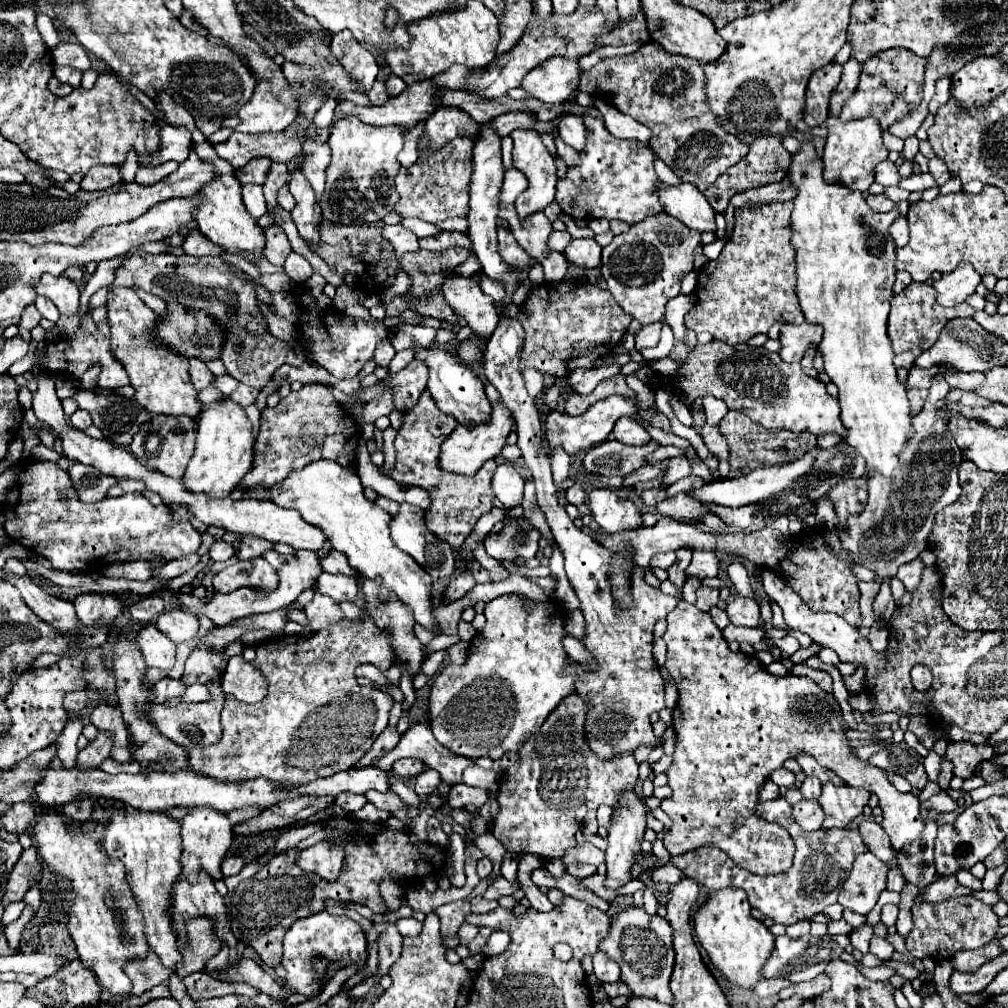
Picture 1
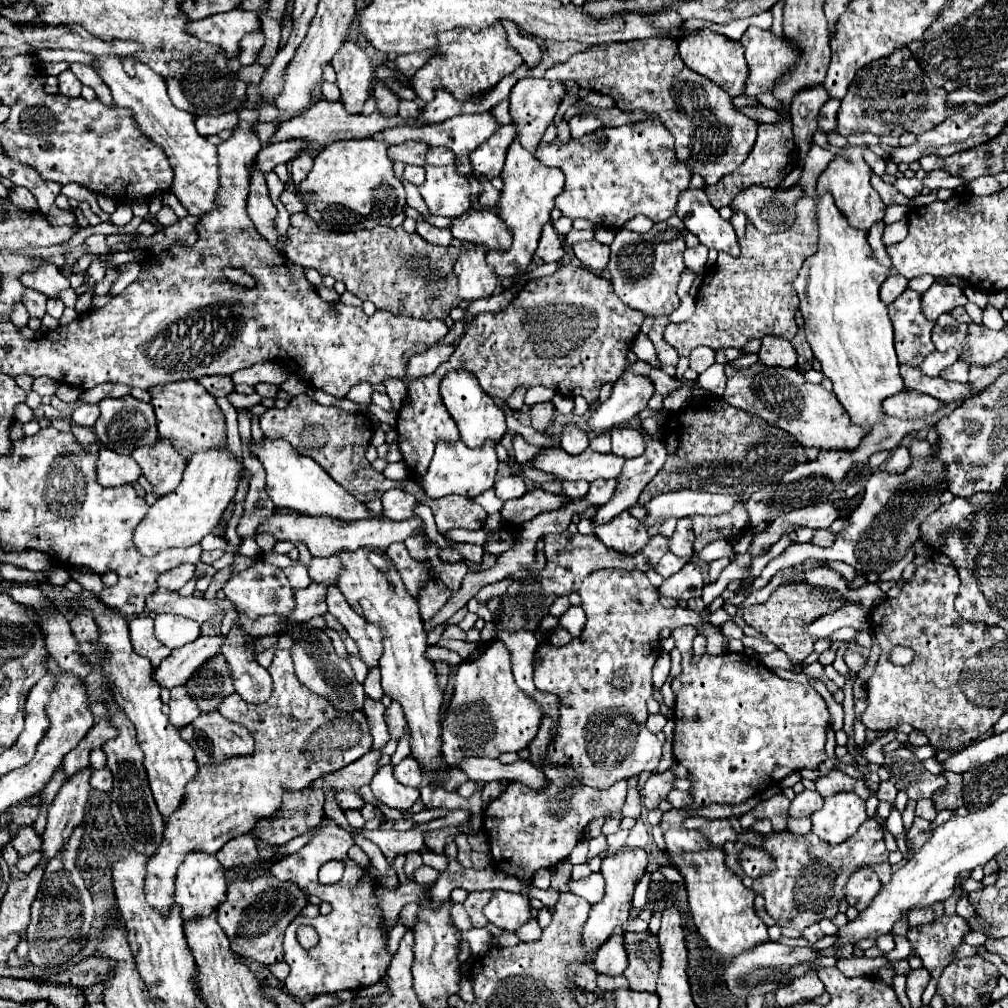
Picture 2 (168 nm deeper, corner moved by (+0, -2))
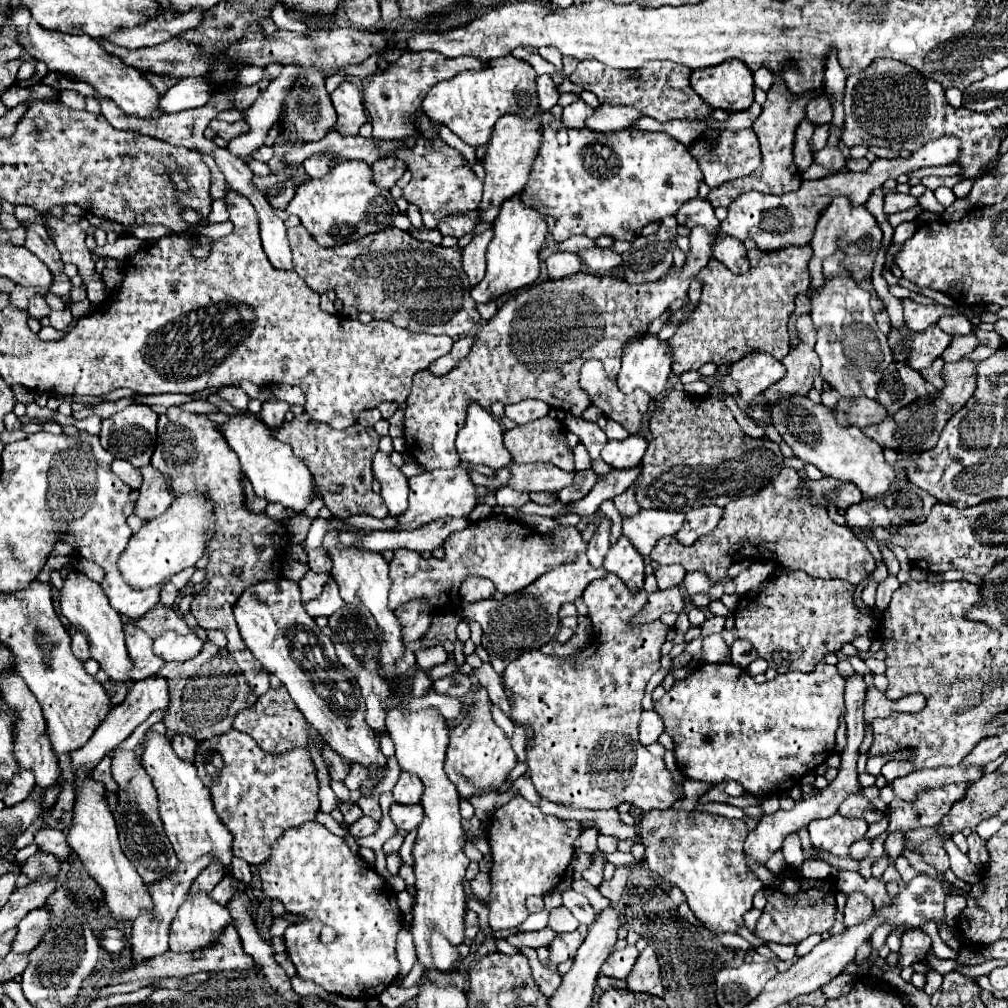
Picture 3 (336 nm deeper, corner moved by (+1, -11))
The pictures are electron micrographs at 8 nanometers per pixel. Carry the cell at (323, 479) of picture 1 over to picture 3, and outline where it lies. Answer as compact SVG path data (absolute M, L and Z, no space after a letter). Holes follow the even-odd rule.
M245 414L229 416L225 424L217 424L219 432L225 436L229 448L239 456L241 470L245 478L253 484L253 490L257 496L267 498L269 502L281 502L285 508L293 512L303 512L307 502L315 498L315 480L309 474L307 466L295 458L291 446L279 442L273 438L271 430L259 420Z

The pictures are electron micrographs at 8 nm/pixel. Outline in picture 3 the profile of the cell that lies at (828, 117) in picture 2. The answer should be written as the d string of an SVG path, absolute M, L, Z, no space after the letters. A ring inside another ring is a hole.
M817 126L815 128L815 134L813 134L811 144L809 144L811 150L813 150L813 154L819 152L819 150L823 150L823 146L827 142L827 134L829 134L829 126Z

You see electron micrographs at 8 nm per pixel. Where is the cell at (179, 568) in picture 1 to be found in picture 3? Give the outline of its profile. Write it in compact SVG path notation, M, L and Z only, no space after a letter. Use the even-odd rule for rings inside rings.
M167 582L167 584L161 588L159 604L163 604L163 606L173 606L175 598L177 598L177 588L175 588L171 582Z

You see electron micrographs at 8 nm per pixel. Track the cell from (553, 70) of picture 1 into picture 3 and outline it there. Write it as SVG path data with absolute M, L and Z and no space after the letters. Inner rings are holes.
M541 112L535 118L527 118L527 122L523 122L523 118L519 116L505 114L495 124L493 136L489 140L485 160L483 160L485 190L483 190L483 200L479 204L479 210L477 210L479 222L493 222L501 210L501 204L513 198L515 194L519 194L523 186L527 184L531 166L535 162L535 154L539 150L539 118L541 118Z

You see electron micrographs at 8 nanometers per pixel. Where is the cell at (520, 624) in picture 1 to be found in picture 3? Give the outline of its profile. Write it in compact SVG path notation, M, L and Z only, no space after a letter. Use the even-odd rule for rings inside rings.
M479 686L467 718L449 732L451 740L447 746L445 774L457 786L457 792L463 800L469 800L471 796L481 796L489 790L499 790L517 762L517 756L511 748L511 740L505 736L505 732L499 726L495 726L489 712L491 712L491 702L487 690Z

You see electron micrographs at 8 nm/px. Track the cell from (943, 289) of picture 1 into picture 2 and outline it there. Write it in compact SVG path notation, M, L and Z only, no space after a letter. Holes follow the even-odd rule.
M934 283L926 293L922 293L922 311L932 321L966 303L968 299L964 295L964 287L952 283Z

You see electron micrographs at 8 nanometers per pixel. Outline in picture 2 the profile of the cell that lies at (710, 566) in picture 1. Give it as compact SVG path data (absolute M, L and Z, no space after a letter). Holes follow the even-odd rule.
M690 561L660 585L660 593L674 599L690 599L700 597L702 587L704 587L704 573L694 561Z

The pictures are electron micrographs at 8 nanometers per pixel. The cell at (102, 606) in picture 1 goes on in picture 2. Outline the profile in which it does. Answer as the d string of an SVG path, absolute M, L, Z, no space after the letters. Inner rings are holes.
M76 615L72 621L72 631L76 635L78 641L88 641L88 639L98 639L100 631L98 631L98 625L94 621L92 615Z

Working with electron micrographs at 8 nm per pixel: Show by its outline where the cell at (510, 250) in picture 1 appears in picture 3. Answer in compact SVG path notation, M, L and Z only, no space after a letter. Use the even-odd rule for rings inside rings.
M477 210L475 212L467 212L467 214L451 214L445 220L439 220L439 230L443 232L443 236L455 236L461 238L463 234L473 232L477 226Z

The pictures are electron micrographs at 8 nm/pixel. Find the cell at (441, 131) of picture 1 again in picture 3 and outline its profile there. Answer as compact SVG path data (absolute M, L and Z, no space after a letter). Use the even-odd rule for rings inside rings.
M383 158L383 160L377 160L373 166L373 184L379 186L379 188L391 188L405 172L405 166L403 162L391 162L391 158Z

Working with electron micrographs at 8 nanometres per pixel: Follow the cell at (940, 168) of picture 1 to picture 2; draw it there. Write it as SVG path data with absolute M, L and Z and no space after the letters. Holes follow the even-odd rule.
M930 171L928 175L926 175L926 179L924 179L924 187L926 189L938 189L938 187L948 187L948 189L956 189L956 187L960 187L960 185L964 185L964 181L962 179L958 179L958 177L952 177L950 173L946 173L946 171Z

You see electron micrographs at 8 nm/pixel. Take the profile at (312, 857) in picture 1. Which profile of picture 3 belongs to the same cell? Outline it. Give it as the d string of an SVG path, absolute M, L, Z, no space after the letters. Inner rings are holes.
M305 822L301 826L289 828L283 838L271 846L271 856L259 868L263 892L269 898L279 898L291 914L299 914L307 920L295 922L285 930L287 954L293 960L297 974L305 980L315 980L329 994L339 994L347 998L369 1000L379 996L401 972L395 952L395 938L403 928L403 914L397 906L395 894L389 882L379 876L371 864L367 864L359 854L353 854L343 838L331 834L319 822ZM323 926L331 926L339 932L333 944L323 944L319 932Z

